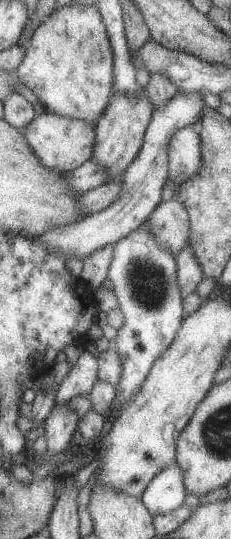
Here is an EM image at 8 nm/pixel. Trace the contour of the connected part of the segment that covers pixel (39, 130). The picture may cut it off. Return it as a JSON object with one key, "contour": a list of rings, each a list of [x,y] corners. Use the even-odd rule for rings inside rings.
{"contour":[[[45,112],[37,115],[27,127],[20,129],[20,133],[26,138],[27,144],[31,146],[32,153],[39,158],[39,162],[56,173],[66,173],[79,168],[93,154],[95,126],[82,120]]]}

